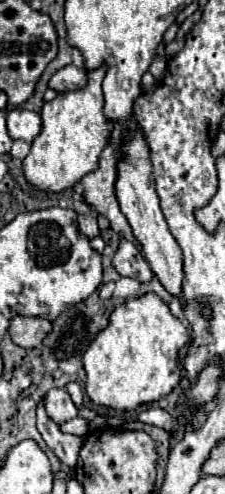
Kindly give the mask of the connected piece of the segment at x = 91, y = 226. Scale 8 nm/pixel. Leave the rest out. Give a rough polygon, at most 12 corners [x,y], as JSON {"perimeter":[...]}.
{"perimeter":[[77,215],[79,231],[89,239],[99,235],[93,215]]}

